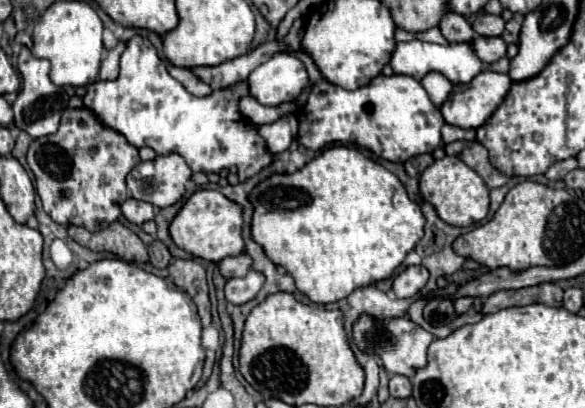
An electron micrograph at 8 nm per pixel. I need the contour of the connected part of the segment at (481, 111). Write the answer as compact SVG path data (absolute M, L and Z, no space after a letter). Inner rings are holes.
M482 71L460 93L454 93L450 103L446 101L440 111L444 121L462 129L480 127L502 103L512 79L504 73Z

